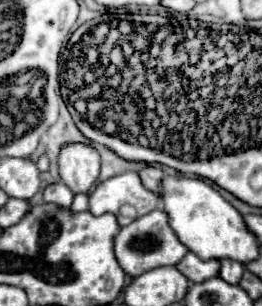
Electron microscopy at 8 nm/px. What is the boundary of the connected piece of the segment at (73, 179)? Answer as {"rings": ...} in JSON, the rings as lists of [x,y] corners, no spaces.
{"rings":[[[84,143],[66,145],[60,151],[60,179],[74,193],[90,193],[100,175],[100,155]]]}

